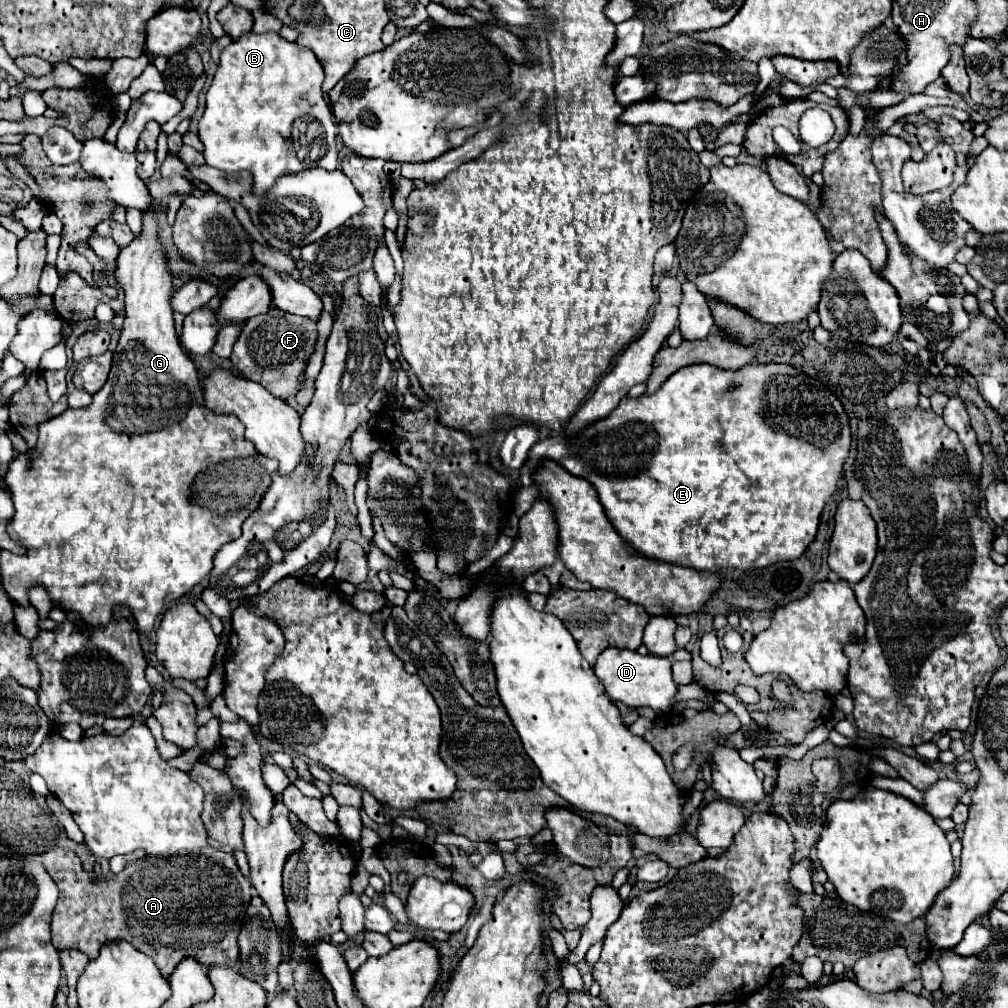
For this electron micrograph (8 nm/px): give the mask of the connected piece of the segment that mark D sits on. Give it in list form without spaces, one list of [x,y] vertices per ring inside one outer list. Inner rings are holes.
[[[604,650],[594,662],[594,674],[602,680],[606,694],[612,702],[624,702],[630,708],[650,706],[656,714],[668,714],[672,708],[672,698],[676,696],[676,682],[672,680],[670,658],[638,654],[630,650]]]

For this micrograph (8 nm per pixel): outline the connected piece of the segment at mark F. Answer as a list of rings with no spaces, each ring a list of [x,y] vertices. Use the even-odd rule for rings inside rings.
[[[270,308],[266,314],[250,318],[246,322],[230,356],[232,366],[236,366],[240,376],[260,382],[274,396],[288,398],[290,394],[296,392],[306,362],[314,352],[316,334],[318,334],[316,324],[308,322],[308,318],[298,318],[278,308]]]

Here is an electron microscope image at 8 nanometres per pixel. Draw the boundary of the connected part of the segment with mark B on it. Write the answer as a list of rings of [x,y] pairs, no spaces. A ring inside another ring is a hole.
[[[246,32],[242,38],[226,46],[220,54],[212,86],[206,92],[204,116],[198,122],[198,136],[204,144],[206,164],[222,172],[252,172],[256,194],[264,194],[272,188],[276,178],[282,174],[294,174],[314,166],[336,170],[336,122],[332,122],[330,106],[322,94],[322,78],[324,74],[316,54],[312,50],[302,50],[296,42],[284,40],[278,32]]]

